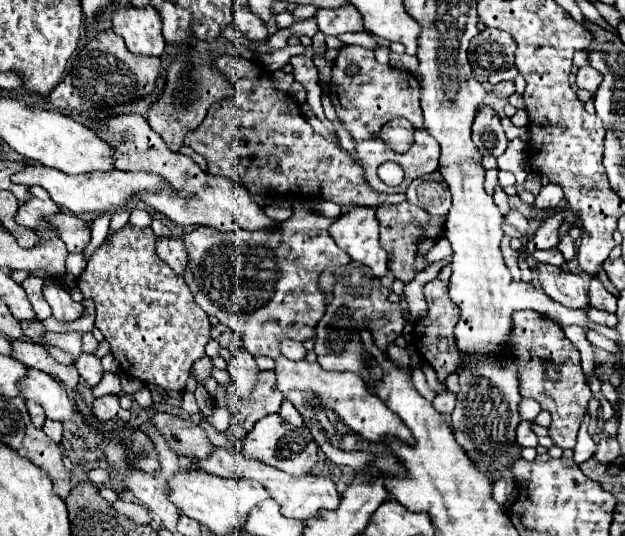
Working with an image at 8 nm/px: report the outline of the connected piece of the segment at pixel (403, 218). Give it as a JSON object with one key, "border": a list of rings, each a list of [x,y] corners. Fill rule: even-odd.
{"border":[[[408,202],[382,204],[376,208],[376,218],[380,224],[380,246],[390,256],[388,270],[402,284],[412,282],[418,272],[422,272],[426,266],[430,266],[430,262],[426,260],[426,254],[444,236],[444,218],[430,216],[430,214],[426,214],[426,210],[412,206]]]}

